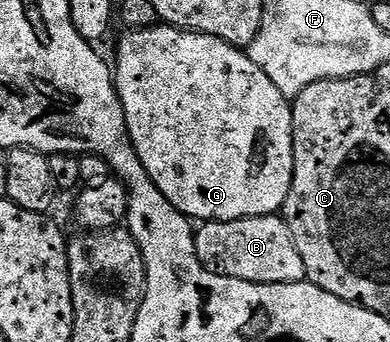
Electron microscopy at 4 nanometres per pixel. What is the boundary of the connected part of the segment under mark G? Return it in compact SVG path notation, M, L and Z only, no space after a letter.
M155 24L142 30L125 29L118 40L116 62L113 65L113 81L126 116L127 134L131 146L142 163L142 168L154 181L156 190L160 190L172 207L178 208L183 215L196 222L237 222L243 218L257 218L267 214L279 215L284 208L284 201L290 192L292 173L294 172L294 136L292 135L293 103L285 98L278 88L274 88L270 76L258 68L241 48L226 44L214 36L180 30L167 24Z

